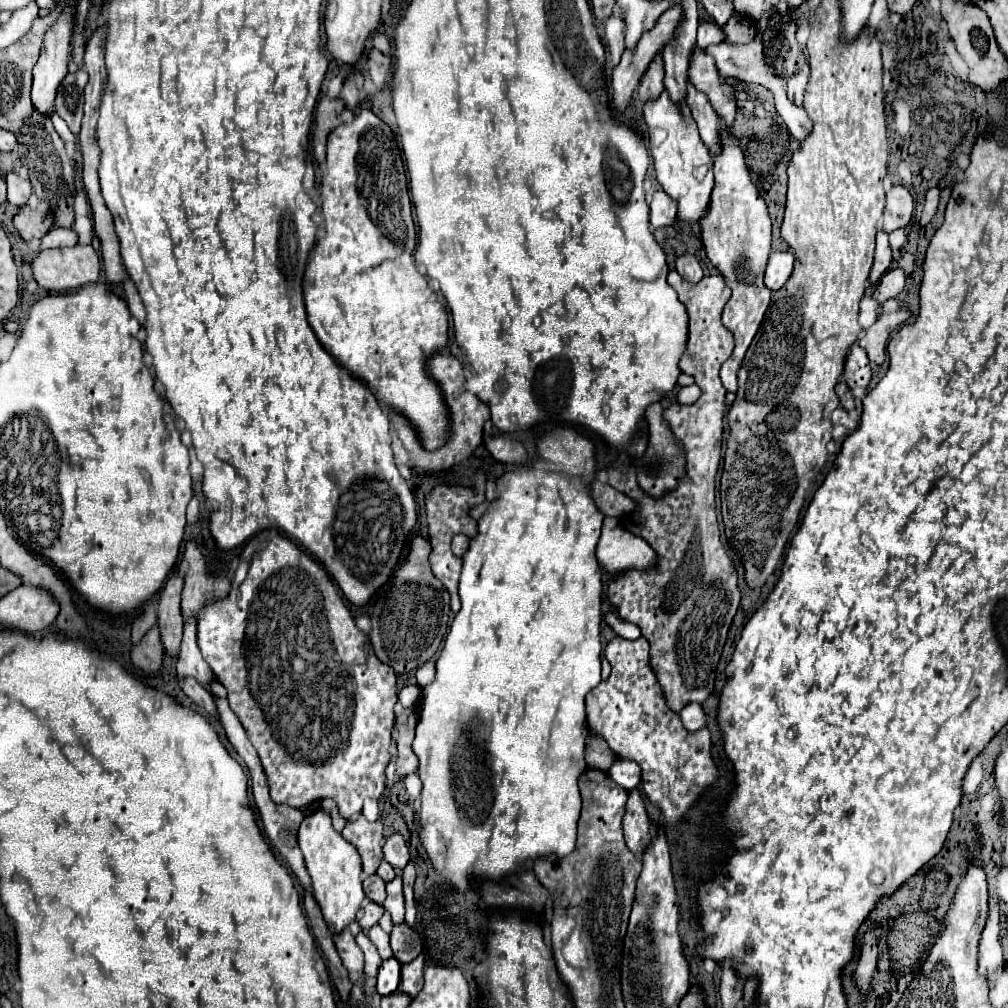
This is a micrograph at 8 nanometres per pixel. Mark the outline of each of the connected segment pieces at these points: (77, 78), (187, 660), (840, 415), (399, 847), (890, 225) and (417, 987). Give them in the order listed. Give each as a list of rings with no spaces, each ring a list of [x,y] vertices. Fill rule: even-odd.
[[[77,69],[75,73],[67,73],[61,81],[55,97],[55,111],[65,123],[69,125],[71,133],[79,133],[81,119],[83,119],[83,105],[81,105],[81,93],[87,85],[87,73],[83,69]]]
[[[189,617],[183,625],[183,641],[177,655],[177,675],[183,677],[195,677],[203,687],[209,687],[213,673],[209,665],[203,661],[201,651],[197,649],[197,621]]]
[[[839,407],[839,409],[831,415],[831,421],[833,421],[833,425],[843,425],[843,427],[847,427],[849,431],[855,431],[855,429],[857,429],[855,417],[853,417],[849,411],[845,411],[843,407]]]
[[[395,833],[387,839],[383,853],[385,853],[385,861],[389,861],[391,867],[397,871],[403,871],[405,865],[409,863],[409,849],[407,849],[407,843],[403,841],[403,837],[399,833]]]
[[[893,185],[887,191],[887,203],[883,211],[883,229],[887,233],[905,227],[913,215],[913,197],[903,185]]]
[[[419,955],[417,959],[413,959],[411,963],[401,967],[401,983],[399,983],[399,991],[415,997],[421,991],[421,977],[423,977],[423,963],[425,957]]]

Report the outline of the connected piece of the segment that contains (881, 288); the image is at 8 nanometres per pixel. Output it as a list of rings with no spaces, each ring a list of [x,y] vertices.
[[[893,269],[893,271],[885,273],[885,277],[881,277],[879,285],[877,285],[875,291],[873,291],[873,299],[875,299],[879,305],[883,305],[887,299],[897,297],[897,295],[903,291],[905,281],[907,281],[907,275],[905,275],[901,269]]]

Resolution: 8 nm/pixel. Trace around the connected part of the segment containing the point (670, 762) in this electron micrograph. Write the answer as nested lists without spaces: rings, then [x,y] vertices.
[[[615,637],[605,647],[605,659],[611,663],[611,675],[607,681],[601,681],[591,693],[585,697],[585,709],[587,709],[587,723],[589,729],[597,735],[601,735],[609,749],[619,759],[631,759],[641,767],[641,783],[643,793],[647,799],[661,809],[667,821],[679,823],[683,815],[689,811],[689,807],[695,803],[695,799],[701,795],[701,791],[713,783],[719,775],[713,759],[711,759],[711,737],[709,731],[703,727],[695,733],[687,731],[679,715],[667,709],[665,699],[661,697],[661,687],[657,685],[657,677],[653,669],[649,667],[649,643],[643,641],[643,637],[635,641],[627,641],[621,637]]]

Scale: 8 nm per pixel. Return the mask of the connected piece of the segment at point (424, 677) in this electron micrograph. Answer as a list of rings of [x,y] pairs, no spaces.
[[[431,659],[423,667],[419,667],[417,673],[415,673],[415,677],[417,677],[417,685],[419,687],[429,685],[433,681],[433,677],[435,677],[435,659]]]

